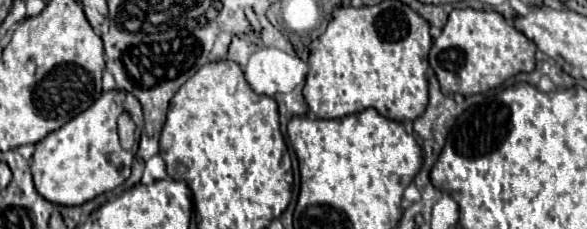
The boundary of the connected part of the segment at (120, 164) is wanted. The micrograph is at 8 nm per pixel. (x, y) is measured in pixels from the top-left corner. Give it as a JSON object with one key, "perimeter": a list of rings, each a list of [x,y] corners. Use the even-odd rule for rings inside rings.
{"perimeter":[[[117,91],[103,93],[87,111],[79,113],[67,125],[49,133],[41,143],[35,145],[31,173],[35,189],[47,201],[65,207],[83,205],[97,195],[115,189],[129,177],[135,153],[121,149],[117,135],[117,117],[121,111],[127,111],[133,119],[139,119],[143,115],[141,105],[133,95],[125,95],[125,109],[123,105],[115,103],[115,95]]]}

